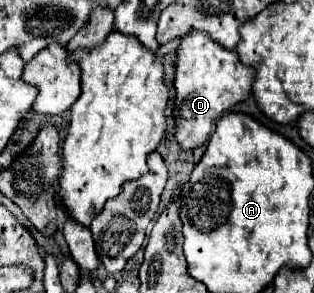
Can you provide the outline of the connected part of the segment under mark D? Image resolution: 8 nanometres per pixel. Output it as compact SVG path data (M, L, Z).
M193 31L185 35L177 47L175 61L175 141L183 151L193 151L207 143L215 121L237 103L245 101L251 93L253 69L243 65L235 51L223 49L207 33Z

